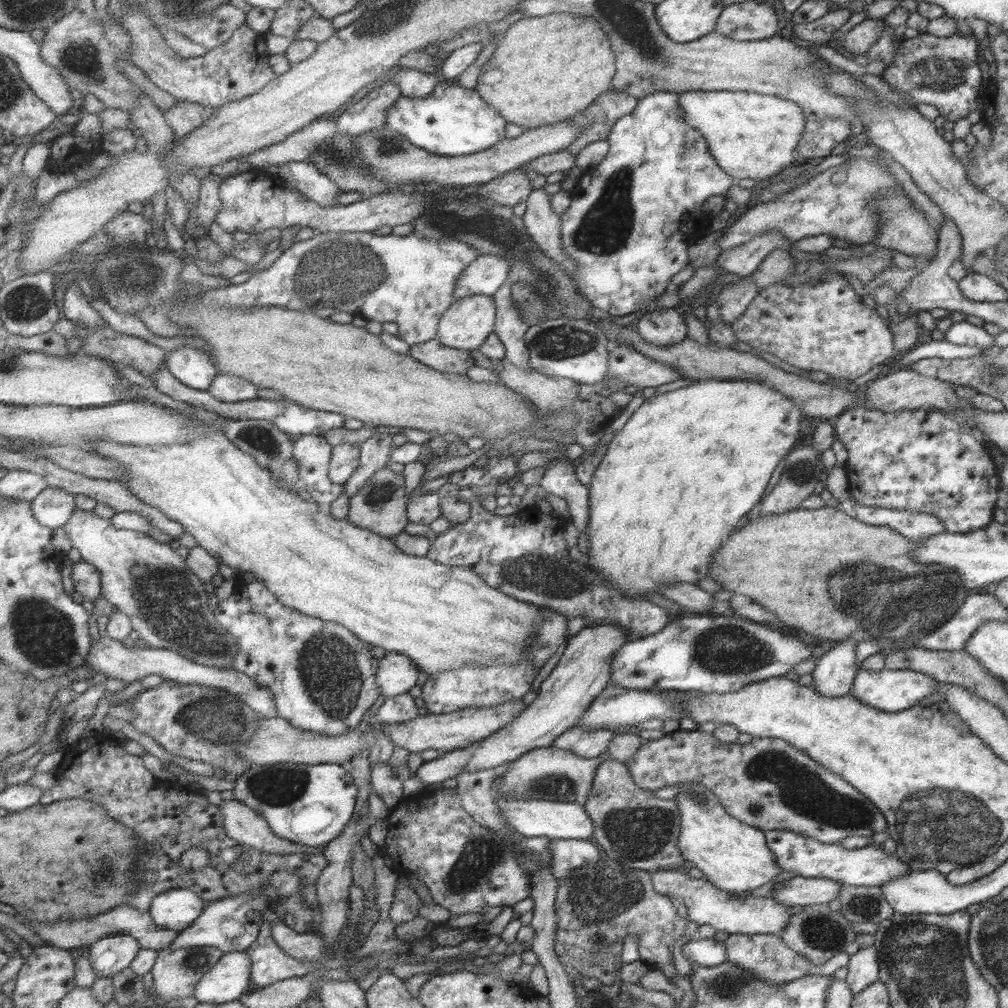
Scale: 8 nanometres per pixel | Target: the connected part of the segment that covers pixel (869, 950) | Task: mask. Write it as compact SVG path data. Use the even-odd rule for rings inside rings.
M874 945L860 947L849 955L844 981L852 993L858 993L878 979L878 958Z

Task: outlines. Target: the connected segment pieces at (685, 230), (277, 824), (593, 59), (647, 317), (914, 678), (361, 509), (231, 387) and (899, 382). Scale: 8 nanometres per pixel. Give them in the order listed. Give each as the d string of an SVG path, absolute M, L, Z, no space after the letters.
M657 92L637 99L633 112L625 114L611 126L606 138L609 149L605 159L595 167L588 168L580 174L579 178L577 178L579 179L579 182L577 182L579 192L571 194L573 199L568 206L568 210L558 215L561 224L562 252L570 260L574 260L574 264L576 264L576 267L572 270L572 283L576 290L592 304L595 310L600 310L606 316L623 316L634 312L634 306L640 303L641 300L652 296L657 297L665 292L665 289L671 285L670 278L687 265L688 256L686 250L688 247L711 232L710 223L714 216L711 214L706 215L702 211L703 201L708 196L723 196L725 189L734 182L734 179L725 174L713 161L713 157L709 155L707 143L704 142L705 139L701 137L701 134L683 123L683 113L681 113L681 109L677 105L677 98L679 98L677 93Z
M335 763L253 765L234 782L233 796L267 819L274 833L295 844L326 847L342 835L356 813L359 787L343 765Z
M550 12L543 16L518 19L503 33L490 59L481 67L475 90L493 110L501 113L506 123L525 129L555 125L573 119L612 87L615 74L615 55L608 36L597 19L568 12Z
M673 307L645 312L637 320L637 330L652 345L672 345L687 337L687 326Z
M857 668L850 693L858 701L867 703L875 710L881 712L895 713L907 710L917 705L921 698L936 692L936 680L928 674L916 670L887 670L879 671Z
M385 467L378 470L358 493L349 498L349 509L345 519L361 528L393 539L405 530L407 522L410 521L408 519L408 501L407 481L404 473L393 472Z
M221 374L213 380L212 386L206 391L221 400L221 402L241 402L257 399L258 386L241 378L241 376L231 376L231 374Z
M907 368L894 369L881 378L869 382L863 388L864 403L862 407L869 410L881 412L893 412L895 410L915 410L921 406L932 406L938 410L952 412L954 406L958 405L958 398L953 392L953 384L919 375Z

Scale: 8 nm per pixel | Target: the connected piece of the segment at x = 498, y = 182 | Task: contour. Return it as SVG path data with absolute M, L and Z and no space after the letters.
M513 170L495 178L478 188L478 197L492 200L510 207L525 202L529 191L533 189L524 173Z

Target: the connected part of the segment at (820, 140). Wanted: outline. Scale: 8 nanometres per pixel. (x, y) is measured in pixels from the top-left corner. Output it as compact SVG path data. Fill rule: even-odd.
M819 119L807 121L803 134L795 146L797 158L825 159L838 143L850 137L849 125L841 119Z

